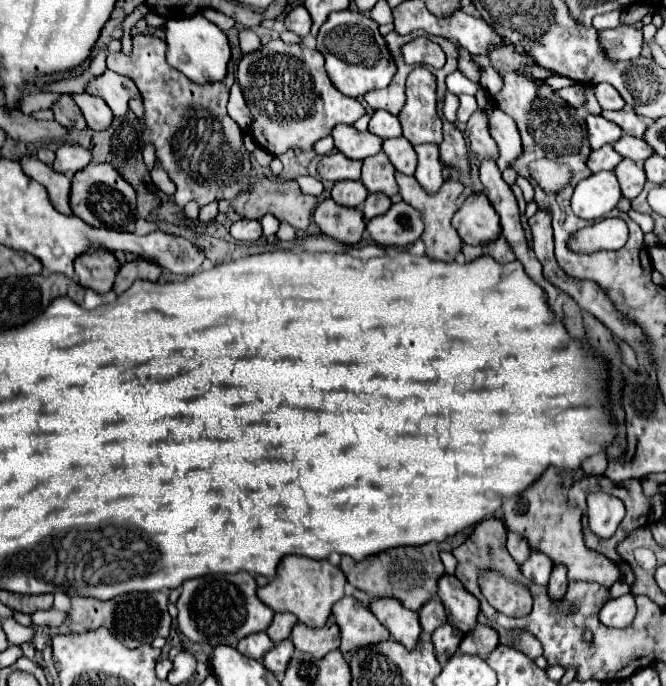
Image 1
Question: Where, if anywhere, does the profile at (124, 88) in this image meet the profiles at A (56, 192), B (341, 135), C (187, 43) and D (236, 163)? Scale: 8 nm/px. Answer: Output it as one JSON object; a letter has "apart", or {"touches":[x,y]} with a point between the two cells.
{"A":"apart","B":"apart","C":"apart","D":{"touches":[127,77]}}

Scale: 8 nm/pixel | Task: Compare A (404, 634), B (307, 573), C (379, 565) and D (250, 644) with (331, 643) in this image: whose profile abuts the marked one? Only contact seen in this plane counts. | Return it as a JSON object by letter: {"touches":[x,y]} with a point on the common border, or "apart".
{"A":"apart","B":{"touches":[311,626]},"C":"apart","D":"apart"}

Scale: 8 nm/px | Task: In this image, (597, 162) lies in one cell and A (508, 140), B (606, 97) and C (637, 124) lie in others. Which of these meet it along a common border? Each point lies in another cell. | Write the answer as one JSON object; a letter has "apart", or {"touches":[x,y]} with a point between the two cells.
{"A":"apart","B":"apart","C":"apart"}

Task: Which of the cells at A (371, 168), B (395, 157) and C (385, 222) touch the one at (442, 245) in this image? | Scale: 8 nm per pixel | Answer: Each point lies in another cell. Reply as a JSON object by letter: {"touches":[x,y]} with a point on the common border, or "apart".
{"A":{"touches":[396,181]},"B":{"touches":[403,173]},"C":{"touches":[421,215]}}

